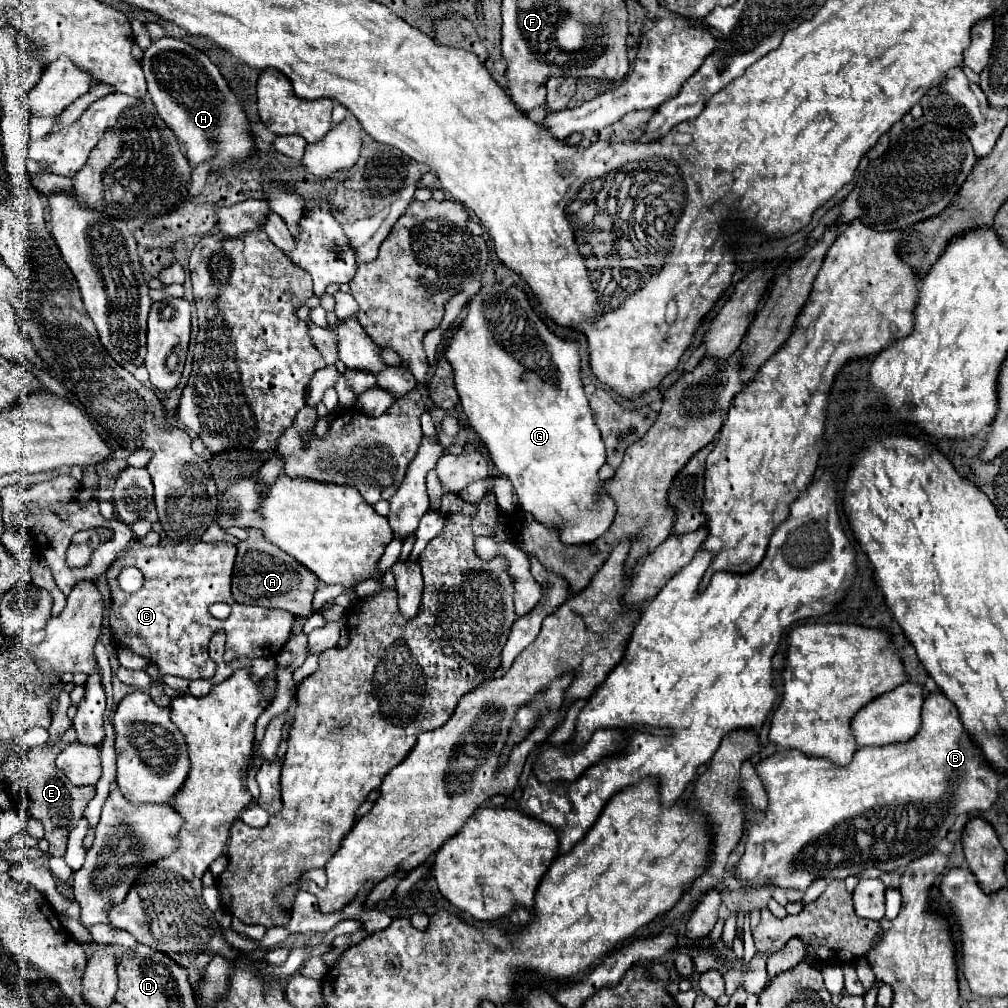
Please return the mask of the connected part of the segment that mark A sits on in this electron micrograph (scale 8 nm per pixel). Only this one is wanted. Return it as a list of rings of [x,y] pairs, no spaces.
[[[250,528],[248,540],[238,544],[238,556],[232,574],[232,598],[238,604],[280,608],[294,616],[308,618],[312,614],[312,596],[316,592],[316,582],[318,578],[306,570],[306,566],[268,542],[258,528]]]

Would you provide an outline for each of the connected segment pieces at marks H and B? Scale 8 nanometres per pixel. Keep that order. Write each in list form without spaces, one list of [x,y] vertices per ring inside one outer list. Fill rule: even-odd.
[[[160,38],[144,50],[140,64],[142,64],[144,76],[148,82],[148,98],[154,102],[160,118],[170,126],[170,130],[174,130],[176,138],[180,140],[180,144],[186,150],[188,162],[200,164],[200,162],[210,160],[214,170],[216,170],[216,168],[226,166],[226,164],[244,162],[252,156],[254,140],[248,134],[250,122],[242,110],[242,104],[238,102],[238,98],[230,90],[228,82],[222,78],[220,70],[210,62],[210,58],[206,54],[202,54],[200,50],[192,48],[190,44],[186,44],[182,40]]]
[[[928,694],[924,700],[924,708],[922,708],[922,730],[918,732],[918,736],[914,736],[910,742],[906,744],[890,744],[890,746],[868,746],[868,748],[860,748],[856,750],[852,762],[848,766],[836,766],[834,762],[828,762],[826,758],[816,758],[816,756],[806,756],[800,750],[784,750],[784,752],[776,752],[770,758],[762,760],[756,766],[756,772],[766,788],[768,794],[768,812],[756,812],[754,822],[750,824],[748,830],[748,838],[746,838],[746,852],[742,854],[740,862],[736,864],[736,874],[740,878],[740,882],[744,886],[750,888],[772,888],[772,886],[780,886],[782,890],[794,888],[794,890],[806,890],[816,878],[828,878],[828,880],[844,880],[846,876],[858,876],[860,872],[868,870],[868,868],[878,868],[882,872],[892,872],[900,866],[910,864],[912,860],[928,854],[934,850],[934,846],[948,834],[948,830],[952,828],[952,824],[956,822],[958,816],[974,812],[974,810],[988,810],[996,798],[998,798],[998,782],[1000,776],[996,776],[996,770],[988,764],[988,760],[984,758],[984,754],[980,752],[980,748],[970,740],[970,736],[966,734],[958,710],[954,708],[954,704],[944,696],[944,694]]]

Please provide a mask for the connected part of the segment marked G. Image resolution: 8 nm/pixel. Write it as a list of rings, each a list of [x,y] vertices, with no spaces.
[[[494,284],[494,286],[482,286],[480,292],[476,296],[472,296],[472,300],[468,304],[468,316],[466,316],[466,320],[462,322],[462,326],[458,330],[454,330],[450,334],[446,358],[452,364],[454,374],[456,374],[456,390],[458,390],[460,402],[462,402],[462,410],[464,410],[464,414],[466,414],[472,430],[486,444],[486,448],[488,448],[488,452],[492,456],[494,466],[500,470],[502,476],[506,476],[512,482],[514,492],[518,496],[518,506],[524,512],[532,514],[536,522],[540,522],[540,524],[544,524],[548,528],[556,528],[558,534],[560,534],[560,540],[564,544],[572,544],[572,546],[592,544],[598,536],[602,536],[610,528],[610,524],[614,522],[616,504],[614,504],[612,496],[604,490],[602,480],[598,476],[600,468],[606,464],[606,448],[604,448],[604,442],[600,438],[600,430],[598,430],[598,426],[596,426],[596,422],[592,418],[592,410],[590,410],[590,404],[586,400],[586,394],[584,394],[584,388],[582,388],[582,382],[580,382],[578,344],[554,336],[546,328],[546,324],[538,318],[538,314],[532,310],[530,300],[526,298],[526,294],[520,288],[516,288],[516,286],[504,288],[502,284]]]

